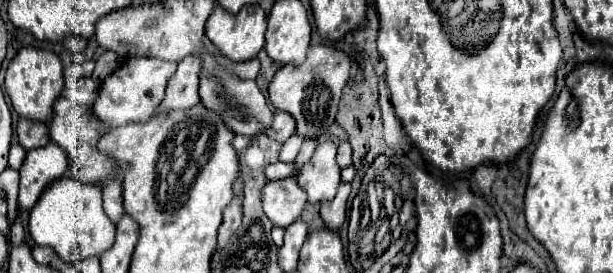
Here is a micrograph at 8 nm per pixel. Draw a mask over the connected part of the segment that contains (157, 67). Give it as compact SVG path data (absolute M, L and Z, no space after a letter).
M156 57L122 59L118 69L102 81L100 93L92 107L92 113L104 125L104 135L112 133L118 127L126 127L130 123L150 121L156 109L160 107L160 103L164 101L164 93L166 93L168 81L172 79L172 73L176 73L176 63L170 63L164 59L156 59Z

